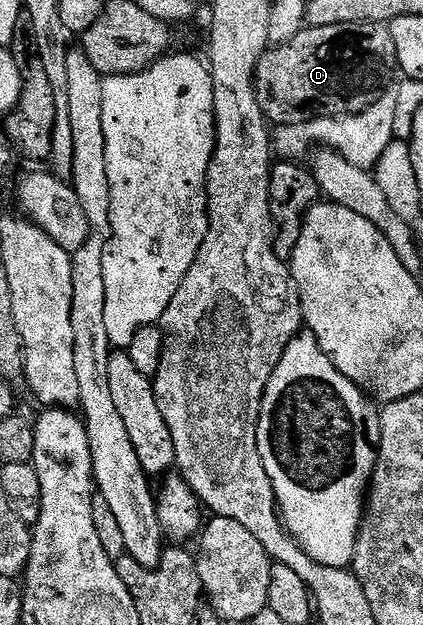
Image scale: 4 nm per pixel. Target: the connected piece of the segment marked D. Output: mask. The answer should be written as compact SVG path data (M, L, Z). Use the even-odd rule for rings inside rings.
M342 24L341 26L321 26L304 28L297 38L293 38L287 44L276 44L268 47L258 66L255 67L255 93L257 102L261 106L263 115L267 117L272 125L282 126L284 124L306 124L308 120L313 120L321 116L352 116L358 112L363 112L369 106L373 106L381 98L381 94L392 87L391 79L397 76L397 46L393 46L393 34L390 27L382 24Z

